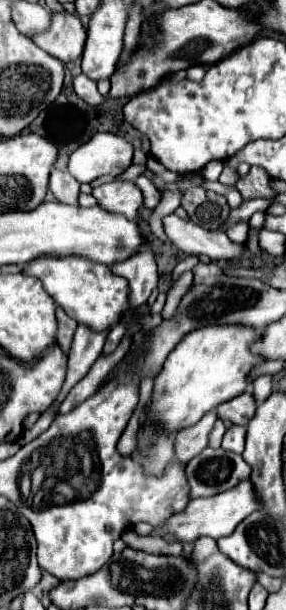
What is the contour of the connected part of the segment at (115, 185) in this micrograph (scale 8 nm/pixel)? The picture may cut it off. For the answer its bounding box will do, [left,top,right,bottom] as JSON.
[92,179,144,219]

